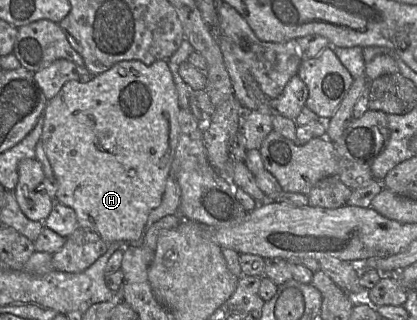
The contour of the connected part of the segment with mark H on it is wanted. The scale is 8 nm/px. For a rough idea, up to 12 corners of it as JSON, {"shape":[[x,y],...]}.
{"shape":[[165,60],[48,101],[55,201],[142,239],[180,135]]}

